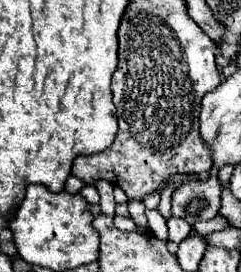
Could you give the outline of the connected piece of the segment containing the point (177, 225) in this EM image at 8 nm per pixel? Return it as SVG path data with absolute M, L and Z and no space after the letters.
M168 219L166 221L168 223L168 229L170 229L170 241L174 241L174 243L180 243L184 237L188 237L190 235L190 231L192 231L192 227L186 223L186 221L182 221L182 219Z

